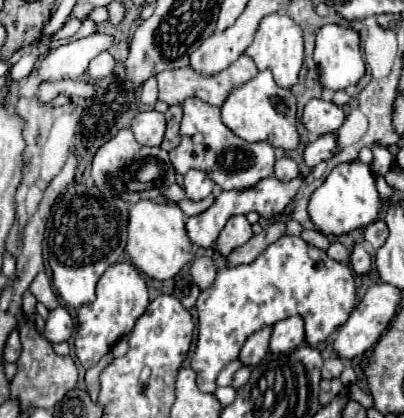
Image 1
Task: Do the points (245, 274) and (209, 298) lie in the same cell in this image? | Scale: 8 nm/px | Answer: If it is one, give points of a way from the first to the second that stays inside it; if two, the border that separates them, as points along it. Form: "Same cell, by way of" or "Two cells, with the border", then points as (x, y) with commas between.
Same cell, by way of (224, 282)

